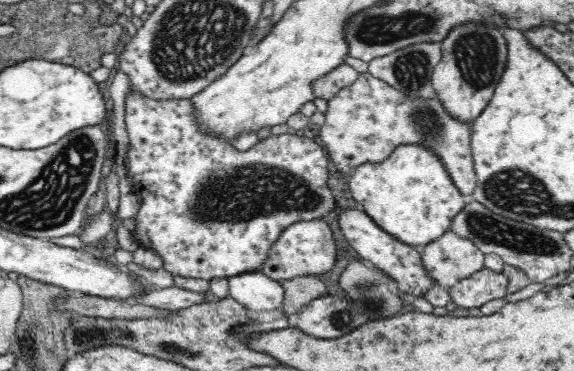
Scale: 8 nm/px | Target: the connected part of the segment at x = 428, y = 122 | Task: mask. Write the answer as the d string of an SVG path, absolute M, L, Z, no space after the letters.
M370 72L361 73L352 85L330 98L319 135L327 155L340 172L352 175L361 164L385 161L396 145L421 141L440 158L462 195L469 199L477 186L470 125L452 118L437 97L408 98Z

